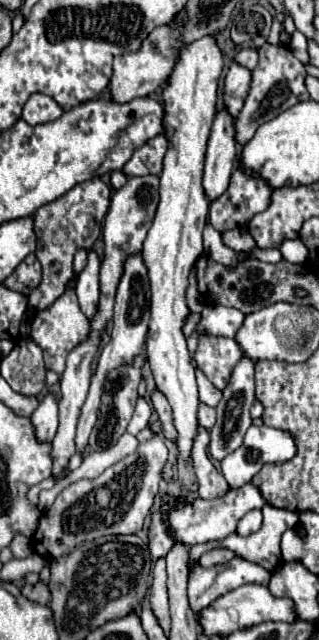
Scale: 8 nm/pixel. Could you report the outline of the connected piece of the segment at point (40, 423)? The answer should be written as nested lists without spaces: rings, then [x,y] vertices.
[[[47,394],[39,402],[31,420],[33,420],[39,440],[53,440],[53,436],[57,434],[57,426],[59,426],[59,400],[57,400],[57,396]]]

